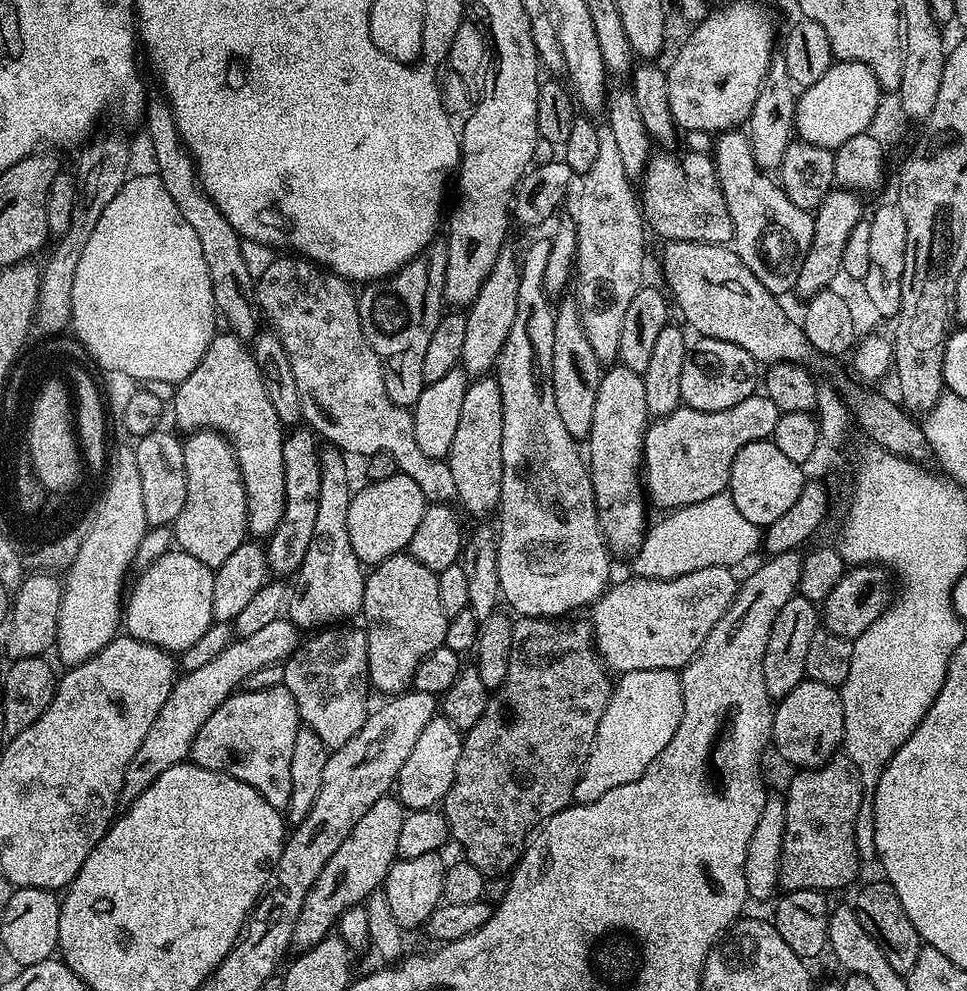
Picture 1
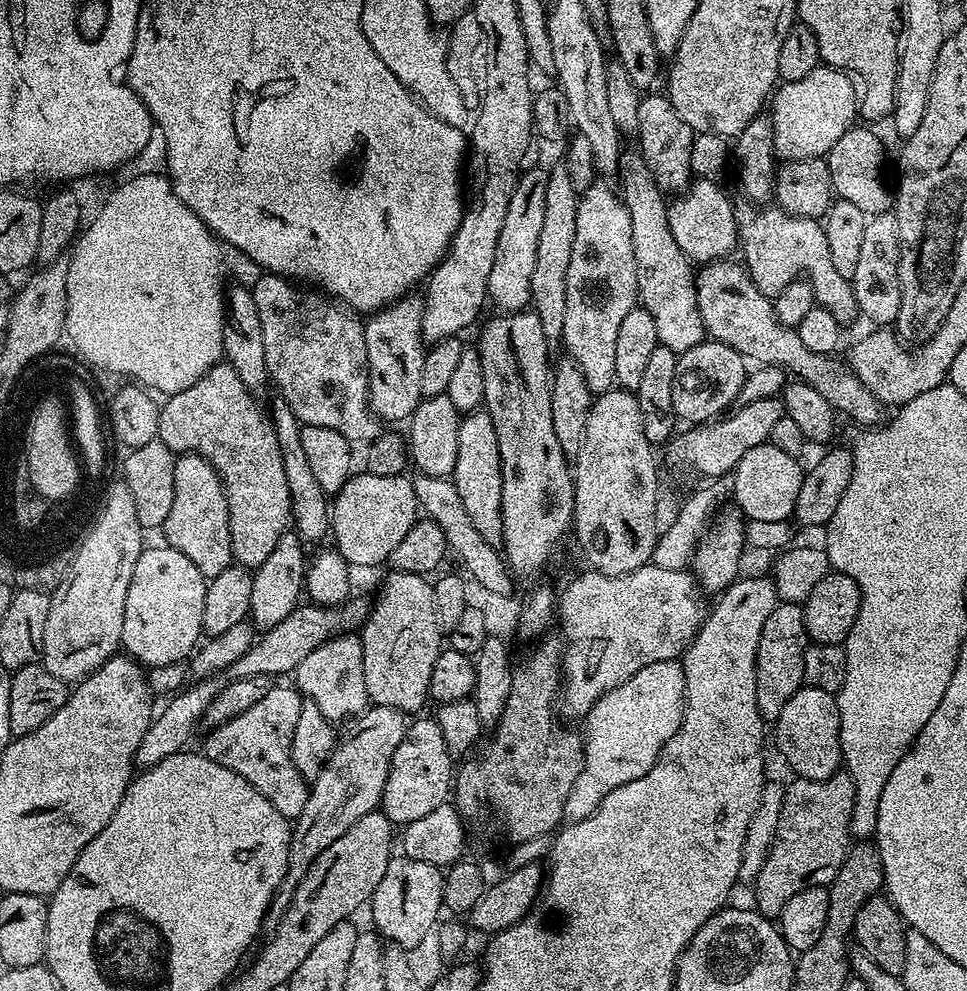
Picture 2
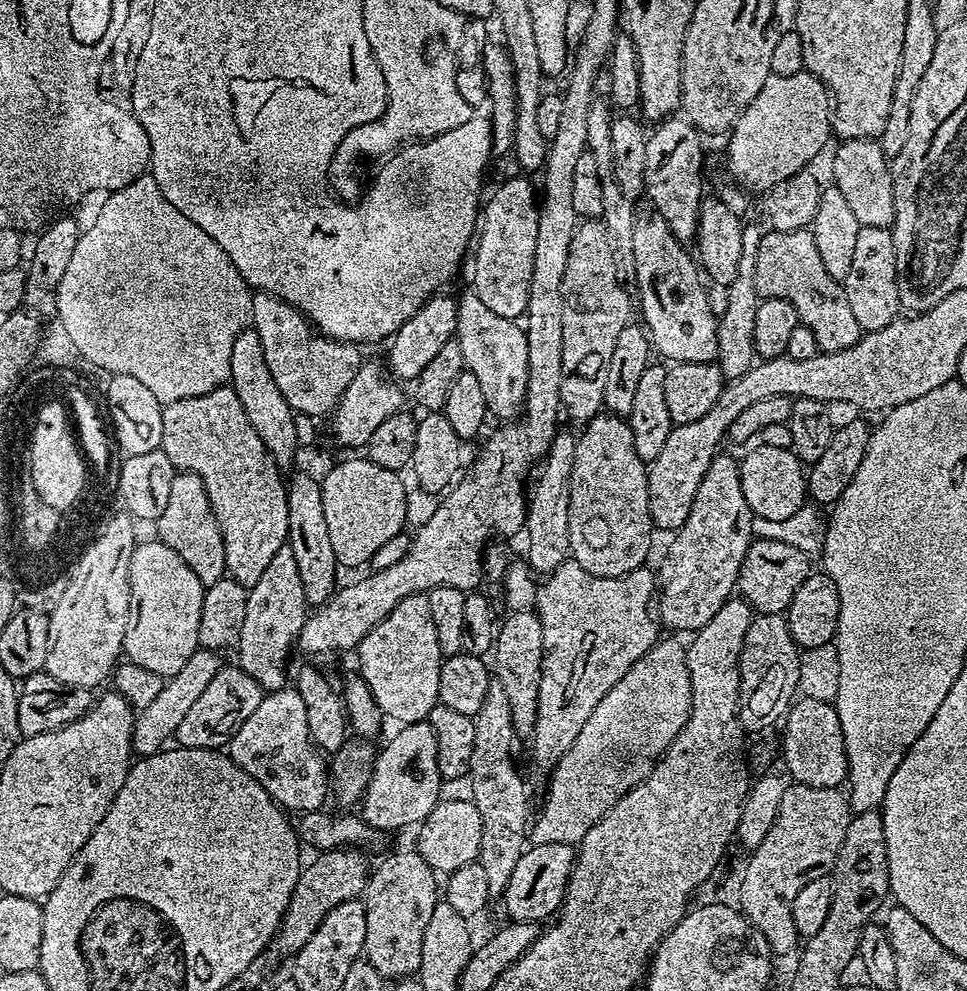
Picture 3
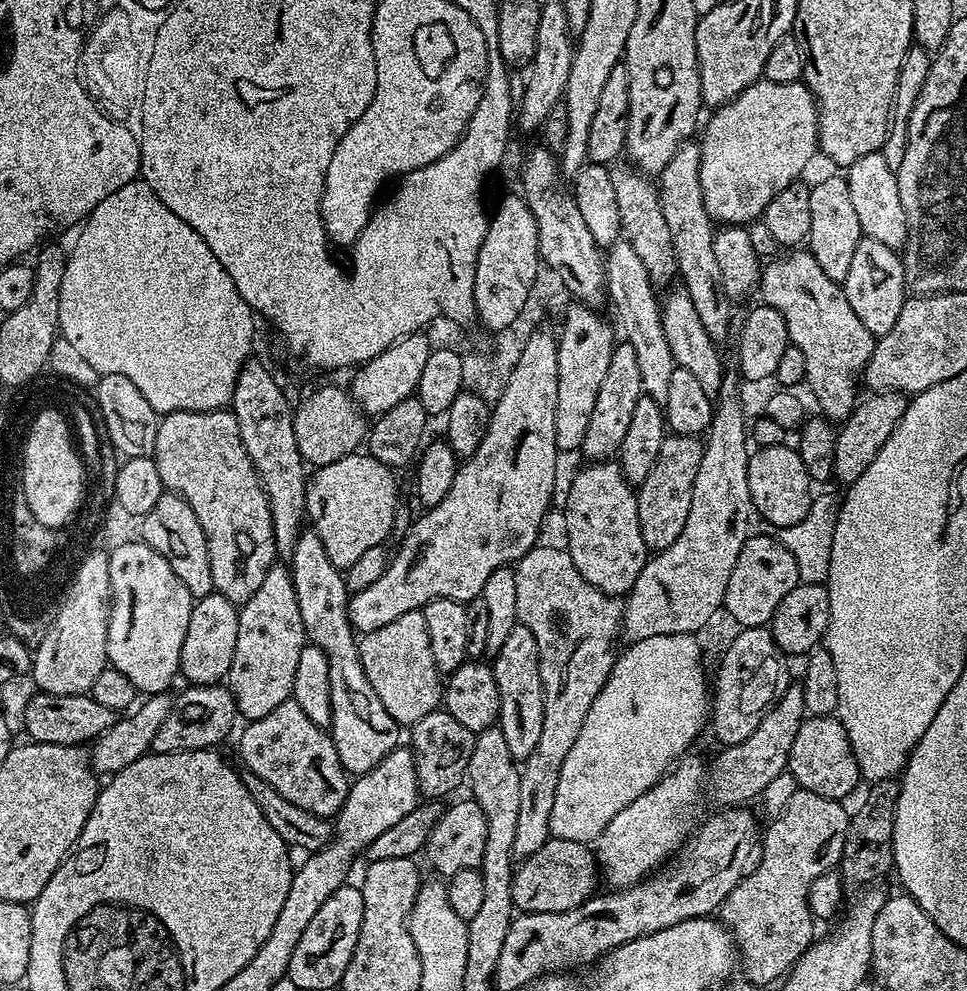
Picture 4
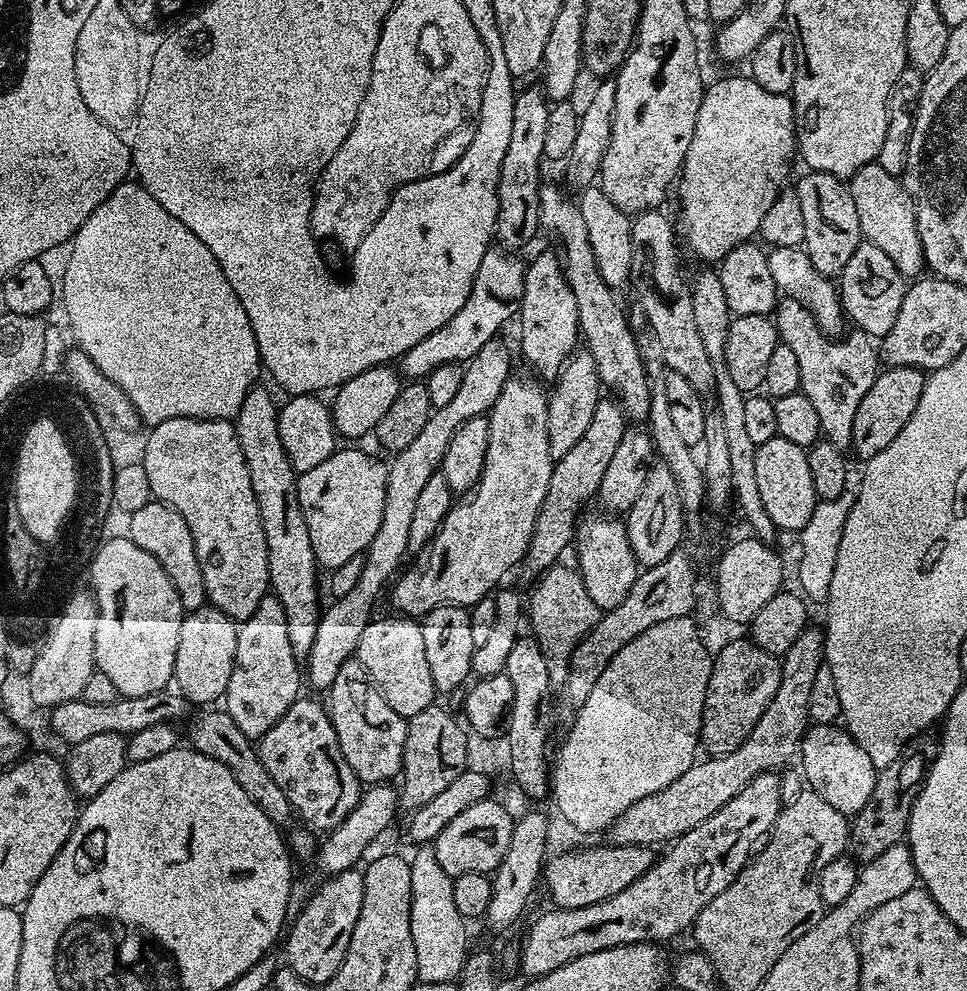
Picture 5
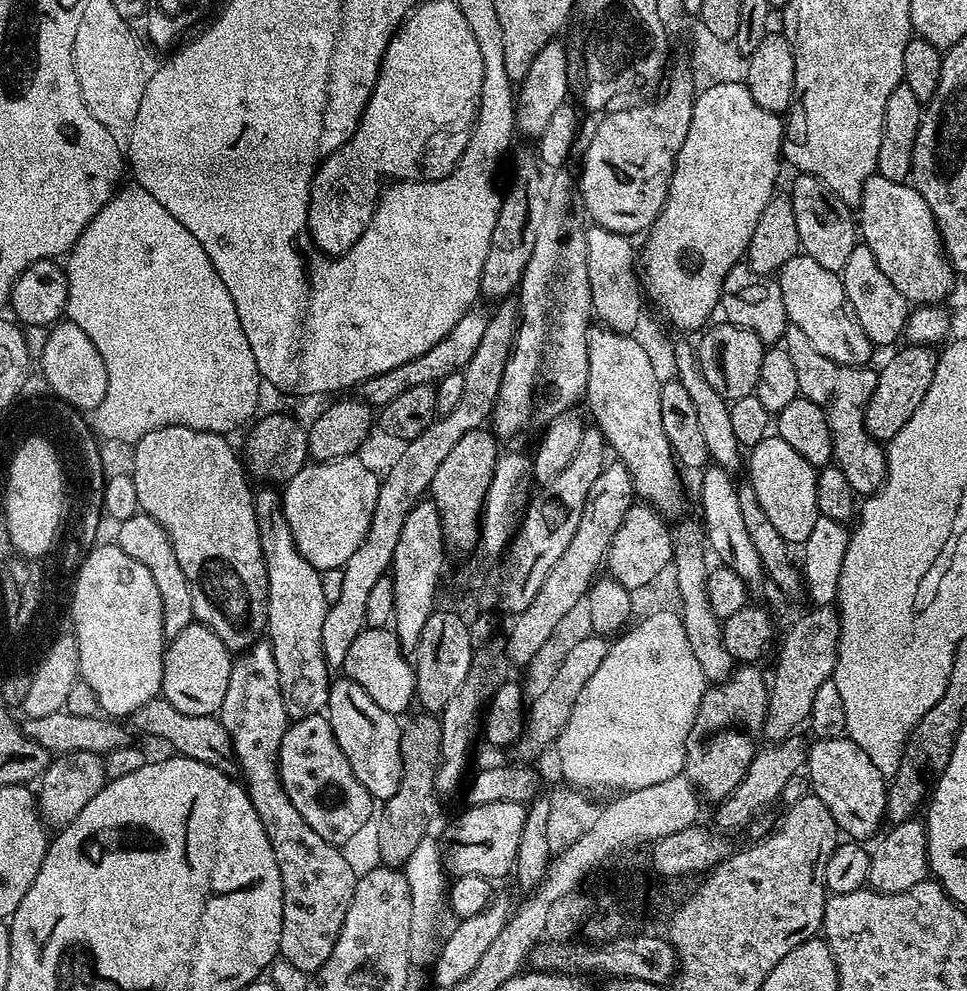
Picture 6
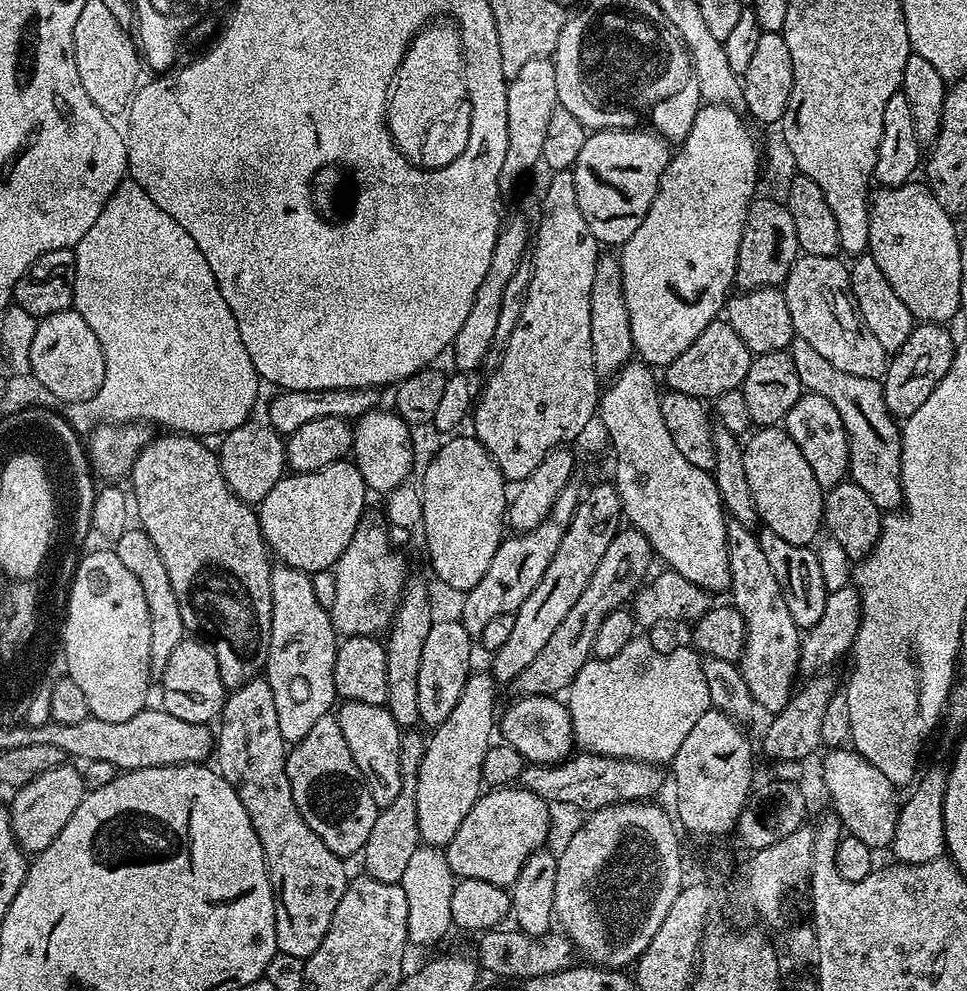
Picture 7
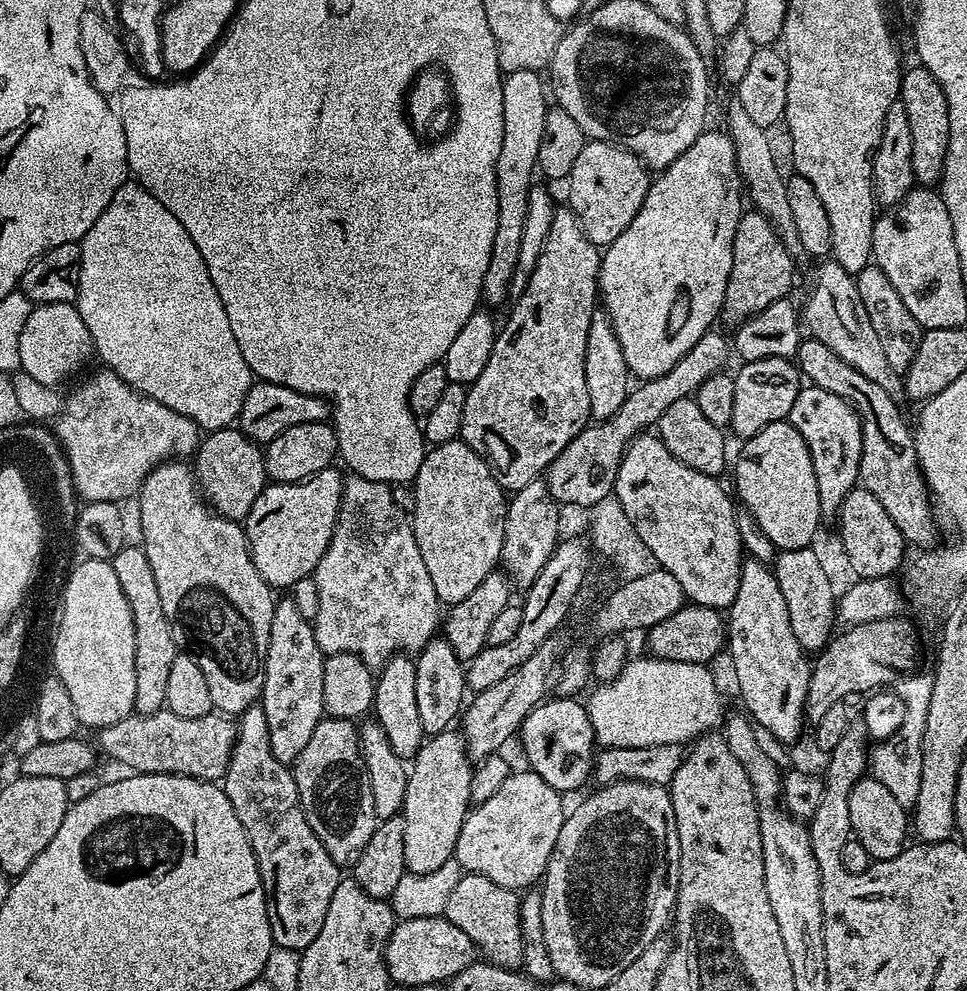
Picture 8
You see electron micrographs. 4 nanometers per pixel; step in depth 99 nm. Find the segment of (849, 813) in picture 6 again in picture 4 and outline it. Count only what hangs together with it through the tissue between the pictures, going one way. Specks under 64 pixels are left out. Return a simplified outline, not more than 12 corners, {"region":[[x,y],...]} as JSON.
{"region":[[835,715],[808,716],[790,746],[799,787],[841,802],[862,784]]}

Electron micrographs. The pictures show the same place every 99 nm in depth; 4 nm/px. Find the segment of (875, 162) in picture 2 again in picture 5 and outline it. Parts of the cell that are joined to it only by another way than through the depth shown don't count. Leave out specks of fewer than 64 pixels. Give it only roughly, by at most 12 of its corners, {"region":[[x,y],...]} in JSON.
{"region":[[873,162],[850,177],[861,237],[901,276],[926,265],[916,207]]}

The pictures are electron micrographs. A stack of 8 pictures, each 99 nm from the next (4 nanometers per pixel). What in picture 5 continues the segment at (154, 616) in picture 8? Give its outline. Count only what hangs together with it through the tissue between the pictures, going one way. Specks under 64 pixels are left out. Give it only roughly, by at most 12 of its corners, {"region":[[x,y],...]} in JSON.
{"region":[[153,498],[126,535],[166,570],[185,613],[208,595],[178,510]]}

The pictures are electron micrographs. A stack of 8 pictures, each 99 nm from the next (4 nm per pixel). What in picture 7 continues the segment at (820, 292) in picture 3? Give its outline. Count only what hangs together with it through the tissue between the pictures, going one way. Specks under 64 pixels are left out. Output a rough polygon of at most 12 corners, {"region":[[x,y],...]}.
{"region":[[809,342],[790,355],[801,385],[834,402],[848,476],[881,510],[904,503],[902,428],[883,383],[842,373]]}

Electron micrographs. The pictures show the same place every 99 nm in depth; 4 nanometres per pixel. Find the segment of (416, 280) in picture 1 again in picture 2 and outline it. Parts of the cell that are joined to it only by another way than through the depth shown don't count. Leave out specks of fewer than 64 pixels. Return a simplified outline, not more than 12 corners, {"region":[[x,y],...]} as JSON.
{"region":[[423,299],[371,313],[368,404],[407,421],[422,399]]}

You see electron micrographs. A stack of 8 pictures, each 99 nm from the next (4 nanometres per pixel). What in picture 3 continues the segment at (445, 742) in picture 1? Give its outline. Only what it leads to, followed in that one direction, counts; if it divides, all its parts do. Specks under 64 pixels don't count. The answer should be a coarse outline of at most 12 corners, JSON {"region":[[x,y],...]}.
{"region":[[427,720],[375,753],[362,799],[372,828],[419,826],[440,803]]}

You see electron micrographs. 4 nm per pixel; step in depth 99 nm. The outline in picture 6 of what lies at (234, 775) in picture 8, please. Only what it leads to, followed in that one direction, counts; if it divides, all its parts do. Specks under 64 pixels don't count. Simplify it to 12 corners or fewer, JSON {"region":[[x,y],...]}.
{"region":[[268,642],[233,659],[218,719],[270,838],[280,956],[317,972],[358,872],[282,786],[290,717]]}

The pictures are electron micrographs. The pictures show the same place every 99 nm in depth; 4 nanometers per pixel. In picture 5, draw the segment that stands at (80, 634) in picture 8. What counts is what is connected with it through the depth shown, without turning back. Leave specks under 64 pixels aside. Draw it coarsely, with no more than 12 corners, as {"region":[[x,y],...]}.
{"region":[[95,549],[99,669],[121,697],[173,683],[184,607],[154,554]]}

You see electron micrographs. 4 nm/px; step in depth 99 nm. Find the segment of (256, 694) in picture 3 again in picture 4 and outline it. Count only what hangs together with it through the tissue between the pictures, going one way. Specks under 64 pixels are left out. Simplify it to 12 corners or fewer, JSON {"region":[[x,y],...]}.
{"region":[[223,683],[185,687],[151,751],[215,749],[238,721]]}

